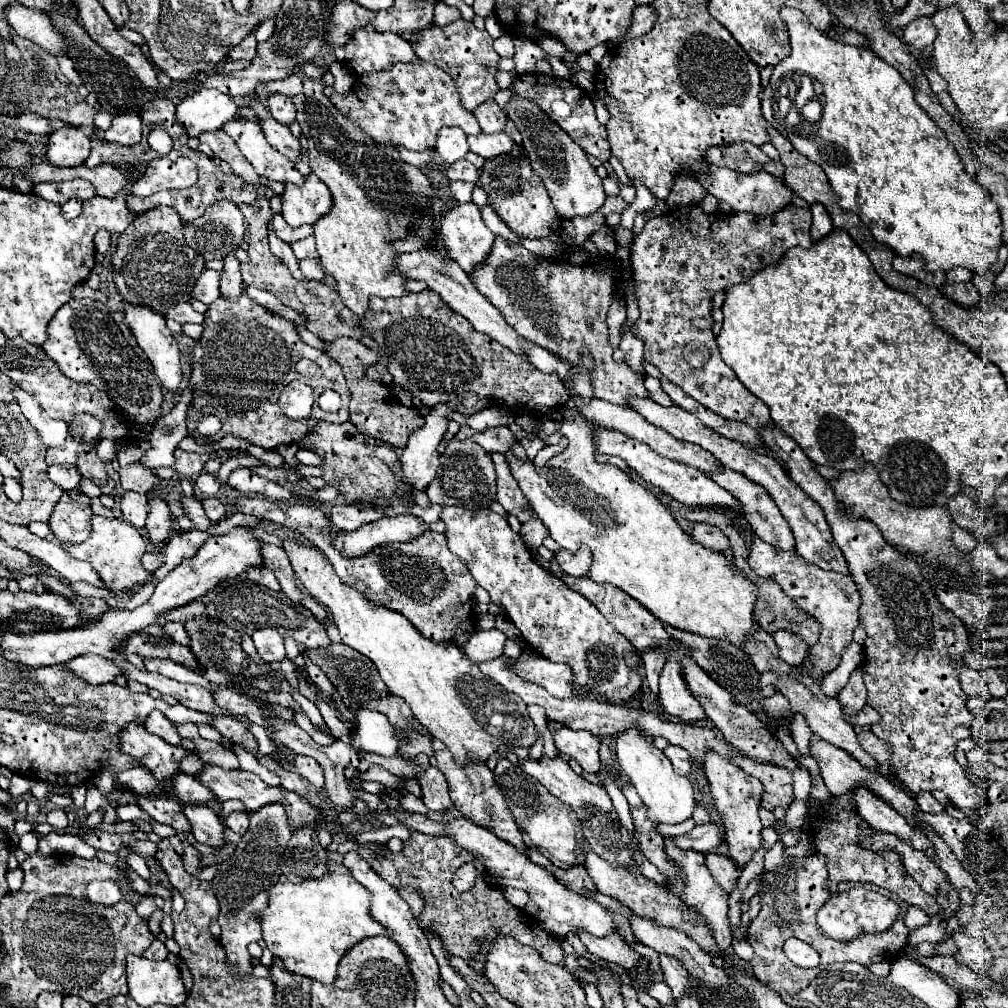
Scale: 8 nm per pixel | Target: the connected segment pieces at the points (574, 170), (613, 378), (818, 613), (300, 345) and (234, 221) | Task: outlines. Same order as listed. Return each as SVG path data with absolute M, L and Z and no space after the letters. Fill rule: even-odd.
M514 96L510 98L506 112L520 130L524 138L524 150L530 158L530 166L542 178L542 184L546 186L558 216L564 220L572 220L576 216L590 216L598 212L598 208L606 200L606 194L602 190L600 176L588 162L586 152L582 152L582 148L578 148L578 144L574 144L574 140L570 140L570 136L566 136L566 132L562 132L558 124L542 114L542 110L536 108L536 104L532 104L530 100L518 100Z
M496 238L488 264L474 272L472 282L478 292L482 292L498 308L506 324L532 344L556 352L574 364L578 362L578 350L586 346L594 356L594 398L630 408L630 396L650 398L650 394L646 394L644 376L632 372L628 364L618 364L612 358L604 320L620 272L614 260L606 258L598 264L606 264L606 272L594 272L594 264L572 266L568 264L568 254L552 258L534 256L524 246Z
M754 536L752 542L752 550L750 550L750 558L748 558L750 568L758 574L758 576L766 576L772 578L780 584L780 588L806 612L810 612L814 618L820 620L822 624L822 632L818 642L810 648L810 662L812 662L812 670L816 676L816 682L820 684L822 678L832 672L838 662L840 662L840 654L842 648L846 648L846 644L852 642L852 632L858 626L858 608L860 608L860 596L858 590L854 586L852 576L842 576L838 572L826 572L810 562L806 562L800 554L796 552L784 552L778 550L766 542L762 542L758 536Z
M246 292L236 300L220 296L212 302L202 326L204 332L190 352L192 402L186 416L188 432L198 444L206 446L212 440L220 440L224 434L232 434L264 450L301 441L308 431L301 431L301 421L286 418L278 408L278 394L284 384L296 380L296 362L300 358L314 360L324 370L324 378L318 384L344 384L338 362L326 352L304 344L298 336L298 328L290 320L270 314ZM208 414L218 416L222 422L222 430L214 438L202 438L194 426L196 420Z
M220 200L220 202L212 204L210 208L206 208L206 212L198 220L184 224L184 240L204 260L214 260L214 258L220 260L226 256L226 252L236 250L240 246L240 242L244 240L244 232L246 232L244 216L242 216L240 208L230 200Z

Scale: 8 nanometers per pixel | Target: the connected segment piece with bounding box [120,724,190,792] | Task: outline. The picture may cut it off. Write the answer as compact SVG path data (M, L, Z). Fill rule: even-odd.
M128 724L122 730L120 748L124 754L140 760L154 772L156 780L170 792L170 778L180 772L180 762L190 754L182 746L172 746L166 740L146 732L140 724Z

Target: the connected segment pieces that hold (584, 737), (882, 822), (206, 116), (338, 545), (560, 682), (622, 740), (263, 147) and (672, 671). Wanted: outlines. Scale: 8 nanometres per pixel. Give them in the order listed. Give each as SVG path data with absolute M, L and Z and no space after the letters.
M560 728L552 736L556 742L556 748L562 754L574 758L584 772L592 772L592 774L602 772L602 762L598 758L600 744L590 732L574 732L568 728Z
M858 790L852 798L858 806L860 816L874 828L880 832L888 832L898 836L902 842L910 844L916 850L924 850L926 858L932 860L934 858L934 846L932 842L918 830L918 828L910 828L906 824L906 820L902 820L902 816L898 816L888 804L882 804L882 800L878 800L878 796L870 796L870 792L866 790Z
M198 90L176 106L176 122L184 126L190 138L198 138L202 132L222 128L224 122L234 118L236 110L238 106L230 96L218 90Z
M404 514L396 518L386 516L374 522L366 522L354 532L338 532L338 536L332 540L332 546L340 552L340 556L356 558L366 556L376 546L418 538L418 534L422 534L424 530L426 524L414 514Z
M522 650L520 658L512 660L510 668L524 680L546 688L552 696L576 696L576 690L572 688L572 672L566 664L554 664L542 656L534 656L530 650Z
M628 728L616 740L616 756L618 756L620 768L630 778L644 806L648 808L646 810L648 820L652 820L654 824L680 824L692 816L696 800L694 800L694 788L690 780L684 776L678 776L672 770L670 760L664 756L662 750L658 750L652 744L652 738L644 736L644 732L636 728Z
M234 120L232 124L224 124L224 132L234 138L240 152L246 156L246 160L254 166L254 170L260 176L282 184L288 184L288 182L296 186L304 184L304 176L296 170L294 162L286 160L286 156L270 148L258 122Z
M670 658L660 674L660 700L664 710L670 716L678 716L686 724L696 724L698 720L706 720L702 706L688 692L680 672L682 668L676 662L676 658Z

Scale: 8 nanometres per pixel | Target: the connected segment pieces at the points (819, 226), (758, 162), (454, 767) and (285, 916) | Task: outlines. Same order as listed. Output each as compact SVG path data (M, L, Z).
M814 202L810 206L810 214L812 214L812 240L816 242L832 232L832 220L830 220L826 208L818 202Z
M730 144L732 148L710 148L706 152L706 162L718 168L730 168L738 174L760 172L770 158L754 144Z
M436 752L436 760L438 760L436 768L444 774L444 778L446 778L448 786L450 786L452 804L464 814L464 818L470 818L474 824L494 832L500 840L508 842L518 852L526 854L526 844L522 840L522 832L516 826L510 808L506 808L502 792L494 784L492 770L488 766L484 766L484 764L470 764L470 768L458 768L458 764L454 764L454 760L452 760L452 756L448 752Z
M330 872L320 880L270 886L268 906L254 916L262 926L262 940L268 950L284 962L286 972L332 984L338 960L346 950L366 936L382 934L382 926L372 920L368 908L370 892L366 892L362 884L358 884L350 874Z

